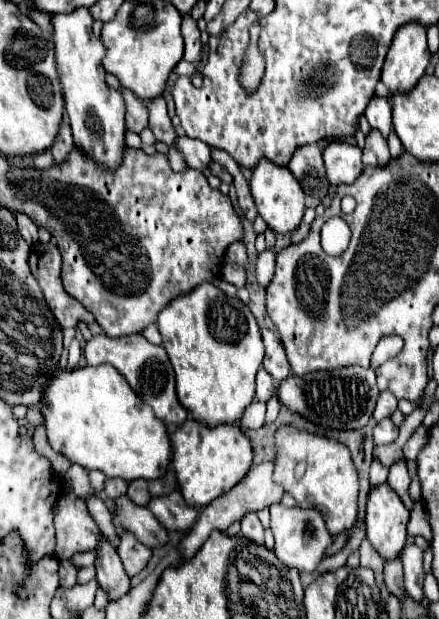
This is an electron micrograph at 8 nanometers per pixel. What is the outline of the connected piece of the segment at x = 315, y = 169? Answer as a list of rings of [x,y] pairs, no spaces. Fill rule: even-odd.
[[[316,144],[300,146],[292,154],[288,170],[296,176],[296,180],[300,182],[300,186],[306,194],[316,196],[316,198],[324,198],[328,194],[328,180],[326,180],[326,172],[324,172],[320,146],[316,146]]]

